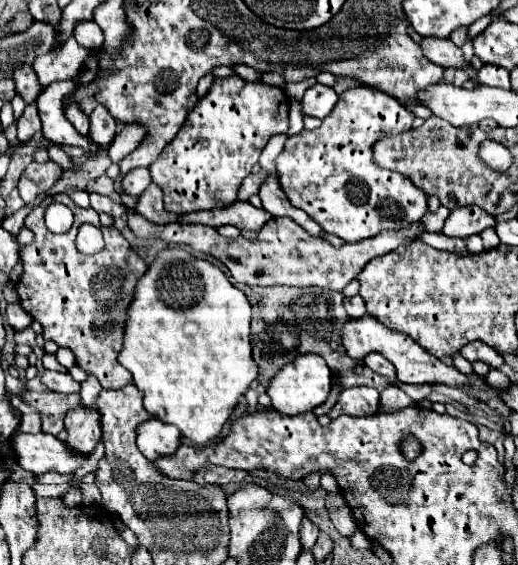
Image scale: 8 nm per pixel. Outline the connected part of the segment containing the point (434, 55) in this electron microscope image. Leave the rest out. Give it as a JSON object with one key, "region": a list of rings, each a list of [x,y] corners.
{"region":[[[423,38],[421,40],[421,50],[423,50],[423,54],[431,62],[435,62],[439,66],[459,66],[459,68],[467,68],[469,74],[471,74],[471,78],[475,80],[475,74],[477,72],[471,68],[471,64],[467,64],[463,60],[461,50],[451,40],[443,40],[443,38]]]}

